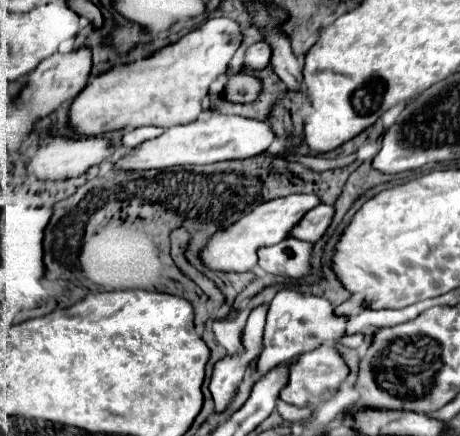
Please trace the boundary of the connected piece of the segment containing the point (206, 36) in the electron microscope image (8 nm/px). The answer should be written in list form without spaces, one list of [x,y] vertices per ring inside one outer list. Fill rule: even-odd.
[[[208,18],[204,24],[184,34],[178,42],[156,50],[152,56],[118,64],[94,78],[72,102],[70,124],[76,132],[96,136],[126,126],[190,124],[202,112],[202,98],[210,84],[226,72],[226,66],[242,46],[242,30],[232,18]]]

